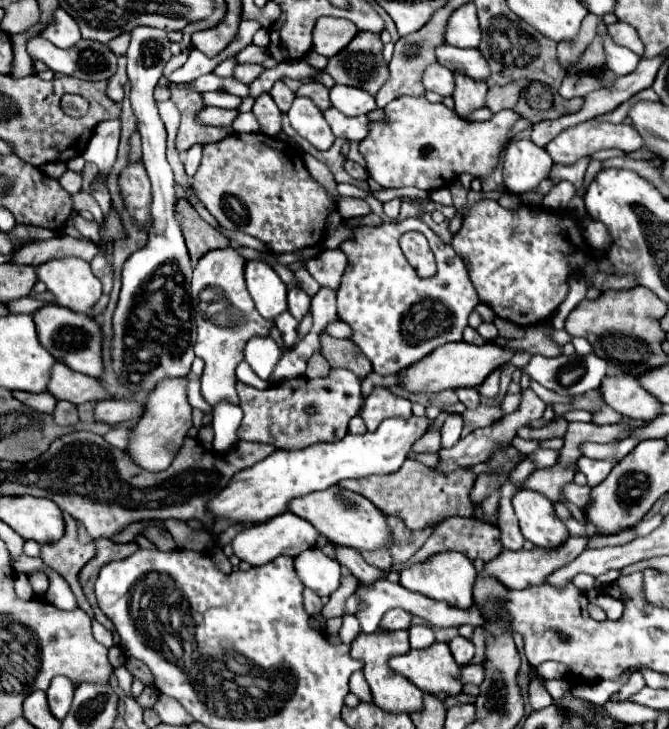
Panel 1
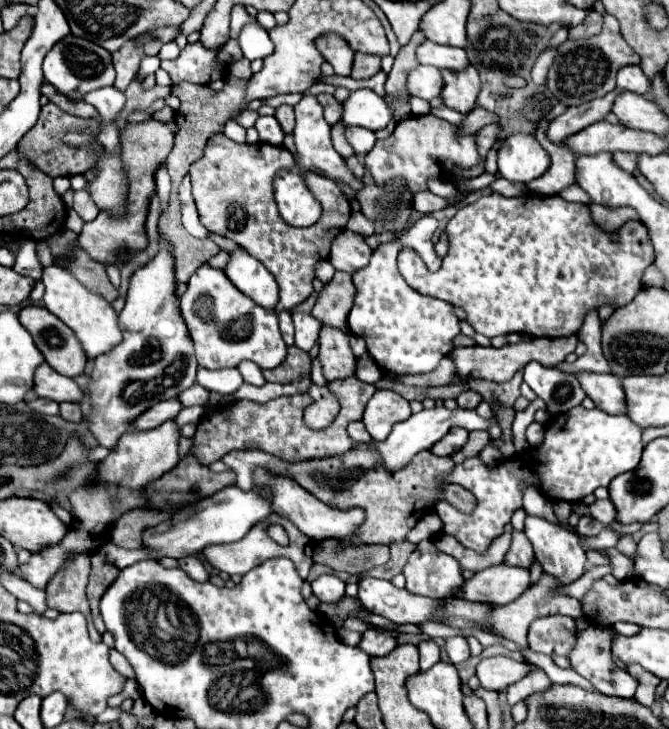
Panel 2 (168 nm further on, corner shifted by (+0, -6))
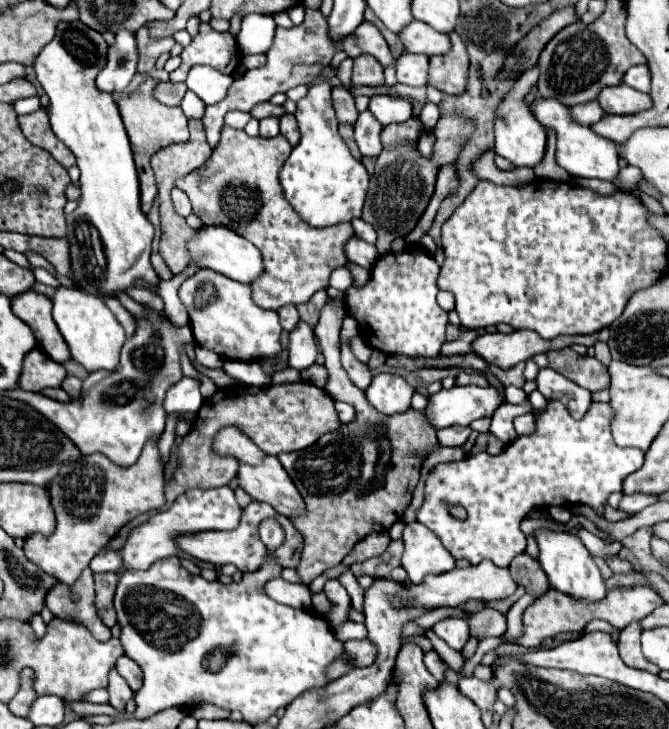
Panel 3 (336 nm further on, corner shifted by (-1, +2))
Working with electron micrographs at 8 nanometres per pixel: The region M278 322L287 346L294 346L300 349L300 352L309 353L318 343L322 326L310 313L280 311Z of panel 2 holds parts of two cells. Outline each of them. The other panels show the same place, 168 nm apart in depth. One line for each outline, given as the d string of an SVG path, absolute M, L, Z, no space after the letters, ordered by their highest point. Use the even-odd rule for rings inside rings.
M291 312L294 321L294 347L300 349L300 352L309 353L318 343L321 323L310 313Z
M291 311L278 312L278 322L284 343L294 346L294 321Z

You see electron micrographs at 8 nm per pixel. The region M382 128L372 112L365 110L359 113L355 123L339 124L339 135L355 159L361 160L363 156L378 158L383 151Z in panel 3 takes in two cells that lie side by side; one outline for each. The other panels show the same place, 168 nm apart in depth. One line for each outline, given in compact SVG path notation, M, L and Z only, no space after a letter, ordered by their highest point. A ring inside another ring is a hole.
M360 112L353 123L354 140L362 156L378 158L383 151L381 131L383 126L377 122L372 112Z
M339 124L339 135L346 143L351 155L355 156L355 159L361 160L359 147L357 147L356 140L354 140L353 124Z

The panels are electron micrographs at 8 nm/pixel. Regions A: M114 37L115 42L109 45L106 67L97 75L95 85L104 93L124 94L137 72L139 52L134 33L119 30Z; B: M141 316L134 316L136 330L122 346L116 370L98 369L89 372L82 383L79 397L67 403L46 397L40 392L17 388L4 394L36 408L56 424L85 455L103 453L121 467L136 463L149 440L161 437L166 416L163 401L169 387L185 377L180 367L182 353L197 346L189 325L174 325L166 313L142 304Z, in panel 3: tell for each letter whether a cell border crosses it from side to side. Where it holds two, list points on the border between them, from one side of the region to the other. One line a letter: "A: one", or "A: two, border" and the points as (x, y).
A: one
B: one

